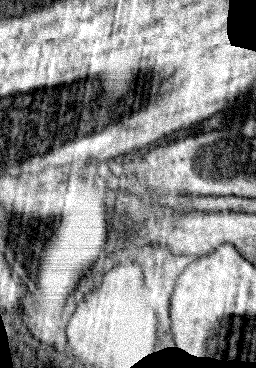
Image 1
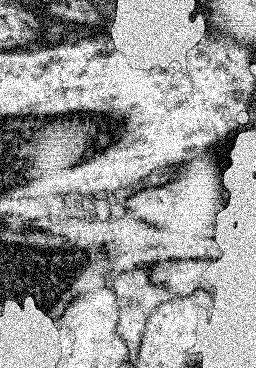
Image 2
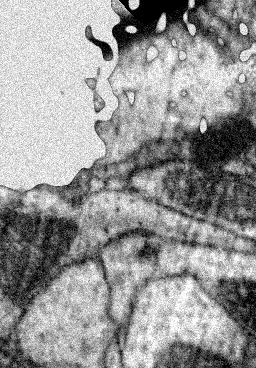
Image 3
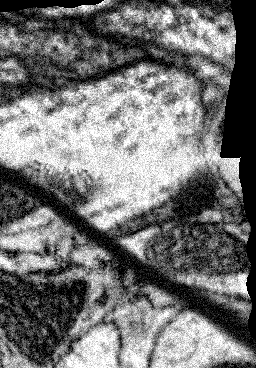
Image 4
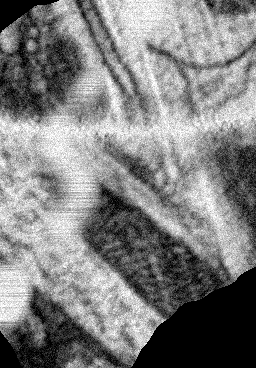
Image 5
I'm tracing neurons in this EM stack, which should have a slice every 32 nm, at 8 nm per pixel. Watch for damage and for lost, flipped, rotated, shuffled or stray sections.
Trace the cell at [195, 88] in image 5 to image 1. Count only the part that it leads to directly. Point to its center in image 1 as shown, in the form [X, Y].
[161, 269]

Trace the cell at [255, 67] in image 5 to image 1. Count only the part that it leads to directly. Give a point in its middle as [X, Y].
[113, 331]

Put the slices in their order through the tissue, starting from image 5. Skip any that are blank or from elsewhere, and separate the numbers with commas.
5, 1, 4, 2, 3

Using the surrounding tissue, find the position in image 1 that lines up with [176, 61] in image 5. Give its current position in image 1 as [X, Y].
[197, 256]

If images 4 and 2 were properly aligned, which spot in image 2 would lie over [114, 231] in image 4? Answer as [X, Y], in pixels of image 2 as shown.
[144, 178]

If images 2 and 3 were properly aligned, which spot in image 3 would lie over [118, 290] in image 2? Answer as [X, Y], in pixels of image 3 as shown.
[104, 266]

